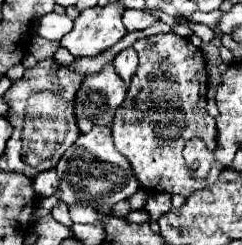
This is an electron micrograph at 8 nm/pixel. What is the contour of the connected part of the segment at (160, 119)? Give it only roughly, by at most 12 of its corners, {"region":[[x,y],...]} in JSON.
{"region":[[136,40],[140,64],[112,122],[116,150],[152,194],[190,178],[188,138],[216,148],[200,48]]}

